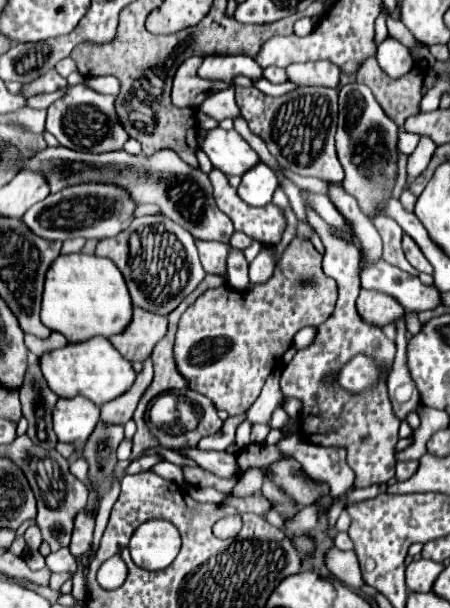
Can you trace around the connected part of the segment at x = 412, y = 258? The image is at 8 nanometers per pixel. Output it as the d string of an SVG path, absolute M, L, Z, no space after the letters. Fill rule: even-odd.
M404 235L404 239L402 239L402 249L404 249L404 255L406 255L408 263L410 263L414 269L418 269L418 271L422 271L422 273L432 273L432 265L426 261L426 257L422 255L420 247L412 241L412 237Z

